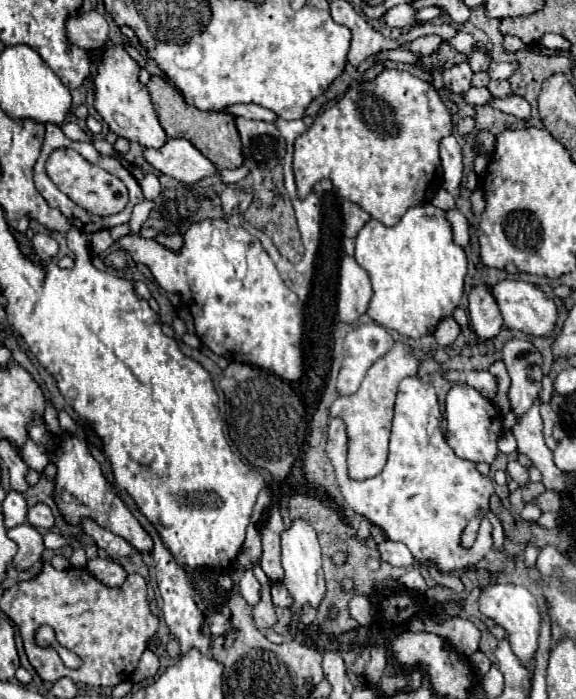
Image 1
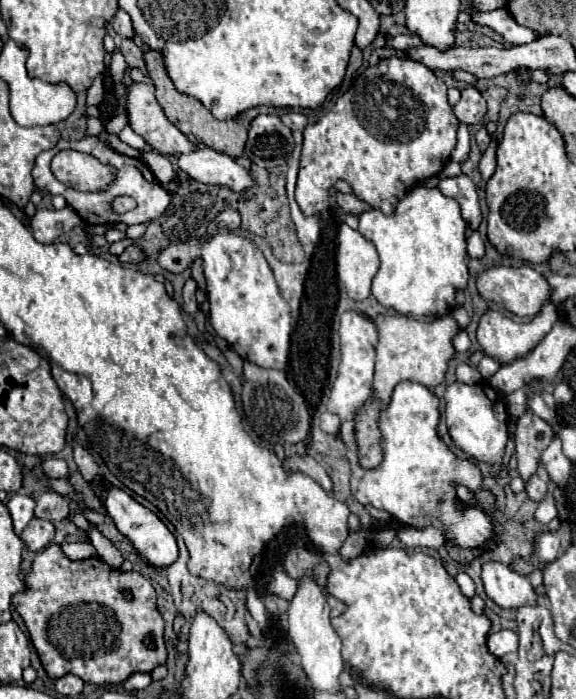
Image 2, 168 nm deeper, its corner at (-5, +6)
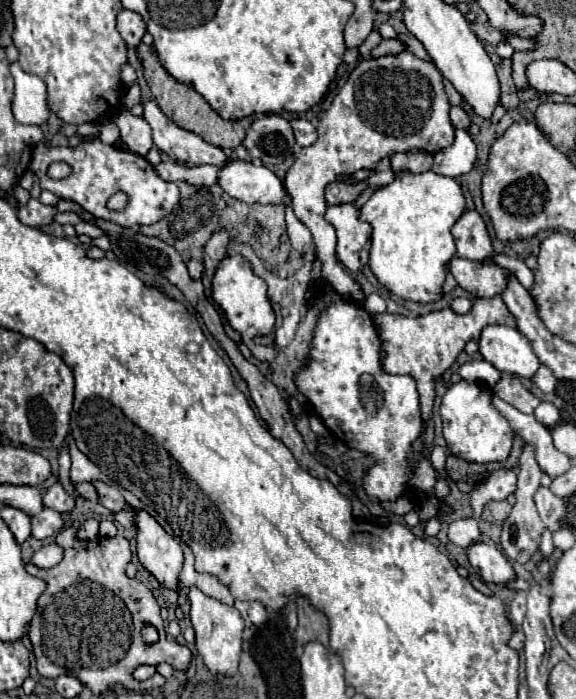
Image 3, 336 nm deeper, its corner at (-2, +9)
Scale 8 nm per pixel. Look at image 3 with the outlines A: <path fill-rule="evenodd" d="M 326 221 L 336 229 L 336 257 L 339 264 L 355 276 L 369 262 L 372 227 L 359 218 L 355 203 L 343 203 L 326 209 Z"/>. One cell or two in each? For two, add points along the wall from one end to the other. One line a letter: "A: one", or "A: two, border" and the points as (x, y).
A: one

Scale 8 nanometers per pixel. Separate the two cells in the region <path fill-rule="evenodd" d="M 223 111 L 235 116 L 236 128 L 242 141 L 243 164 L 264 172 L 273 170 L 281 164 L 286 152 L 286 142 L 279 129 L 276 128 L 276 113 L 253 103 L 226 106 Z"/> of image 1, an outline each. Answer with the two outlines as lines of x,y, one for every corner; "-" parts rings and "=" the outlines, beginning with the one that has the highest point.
253,103
226,106
223,111
235,117
240,116
245,117
246,119
255,119
266,122
277,121
276,113
273,113
270,109
265,109
265,107
260,107
260,105
=
235,117
242,143
243,164
268,172
277,168
286,152
286,142
275,122

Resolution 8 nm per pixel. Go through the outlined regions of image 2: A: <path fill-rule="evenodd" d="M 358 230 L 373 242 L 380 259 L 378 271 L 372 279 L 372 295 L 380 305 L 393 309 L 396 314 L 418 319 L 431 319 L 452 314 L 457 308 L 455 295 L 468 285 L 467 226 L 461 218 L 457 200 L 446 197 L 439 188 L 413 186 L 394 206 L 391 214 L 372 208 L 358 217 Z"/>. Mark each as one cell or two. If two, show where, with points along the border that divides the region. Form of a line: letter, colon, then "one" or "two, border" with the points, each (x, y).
A: one

